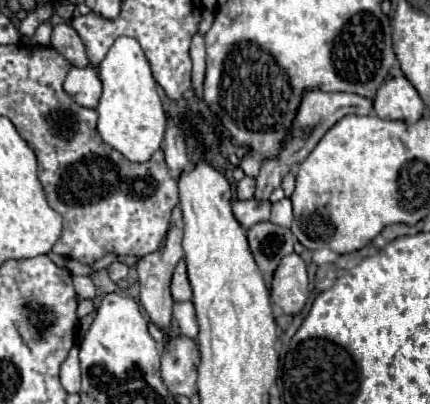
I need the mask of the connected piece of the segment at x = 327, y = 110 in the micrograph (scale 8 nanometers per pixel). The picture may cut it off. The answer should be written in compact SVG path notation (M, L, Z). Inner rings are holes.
M314 89L314 91L308 91L302 99L302 105L298 109L298 115L294 119L294 125L292 125L292 133L290 133L290 139L288 143L284 145L282 153L278 159L268 159L268 161L262 161L262 169L260 169L260 175L256 179L256 193L254 193L254 199L256 201L268 201L272 189L280 187L282 183L282 177L292 169L296 167L300 161L304 161L308 157L308 153L316 147L316 143L324 137L324 133L336 123L340 121L342 117L346 115L370 115L372 113L372 101L366 99L366 97L360 97L360 95L354 95L354 93L326 93L326 91L320 91L320 89Z

